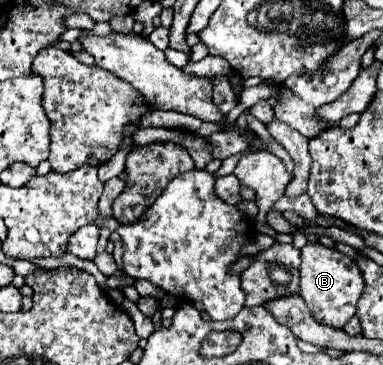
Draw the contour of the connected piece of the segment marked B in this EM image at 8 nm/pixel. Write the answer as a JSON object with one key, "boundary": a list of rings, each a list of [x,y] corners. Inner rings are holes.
{"boundary":[[[320,242],[302,248],[300,264],[300,296],[304,298],[308,310],[320,324],[342,328],[354,314],[356,304],[364,292],[362,272],[356,262],[334,248],[326,248]]]}

